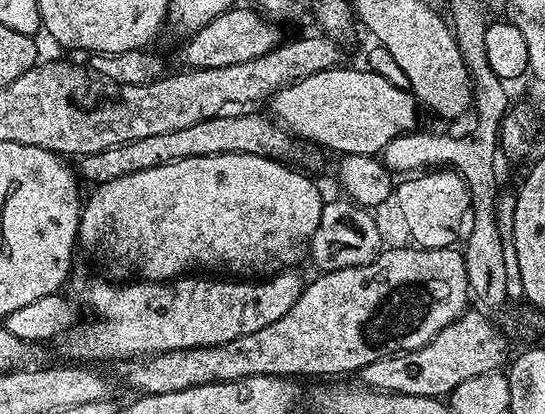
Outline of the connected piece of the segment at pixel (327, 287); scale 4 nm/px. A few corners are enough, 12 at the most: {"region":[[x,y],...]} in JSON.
{"region":[[458,248],[318,274],[277,323],[114,362],[135,393],[358,374],[469,305]]}

